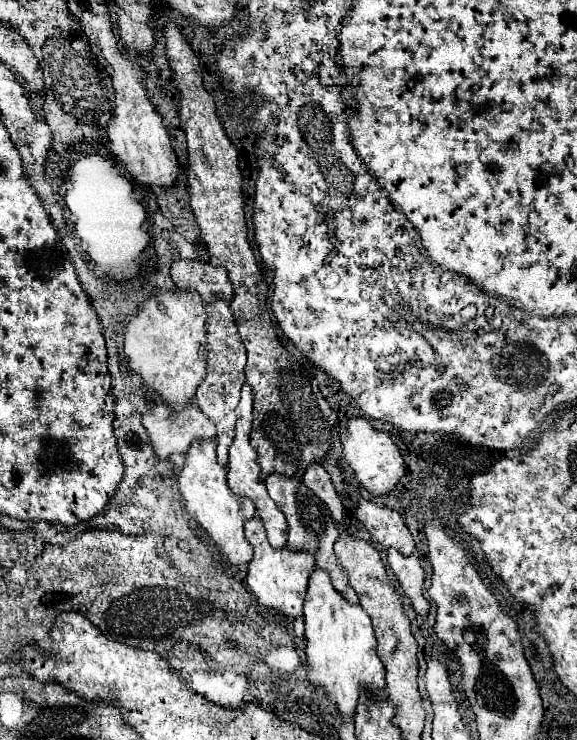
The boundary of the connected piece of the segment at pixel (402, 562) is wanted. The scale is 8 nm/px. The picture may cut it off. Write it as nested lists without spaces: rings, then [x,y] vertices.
[[[389,548],[387,554],[389,566],[395,572],[403,592],[407,598],[411,598],[413,608],[417,610],[419,616],[425,616],[429,610],[429,600],[423,596],[423,582],[425,582],[425,572],[421,568],[421,560],[417,554],[403,556],[395,548]]]

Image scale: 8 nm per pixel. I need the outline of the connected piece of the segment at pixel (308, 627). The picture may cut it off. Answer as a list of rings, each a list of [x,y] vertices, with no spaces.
[[[315,566],[309,576],[305,596],[305,644],[307,644],[307,674],[309,680],[321,686],[337,704],[343,722],[353,720],[359,684],[379,694],[385,688],[385,666],[377,656],[377,640],[371,618],[361,604],[347,602],[333,586],[327,570]]]

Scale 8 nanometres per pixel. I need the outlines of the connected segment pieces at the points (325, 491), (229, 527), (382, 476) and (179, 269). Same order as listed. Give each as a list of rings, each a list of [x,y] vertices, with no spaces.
[[[313,462],[305,470],[305,474],[303,474],[303,482],[305,482],[305,486],[315,496],[319,496],[327,504],[327,508],[331,510],[333,520],[343,522],[343,504],[341,504],[341,498],[337,496],[335,488],[333,488],[333,482],[331,482],[329,474],[323,470],[323,466],[319,466],[317,462]]]
[[[195,440],[187,452],[185,468],[179,474],[179,490],[185,498],[185,506],[189,514],[207,530],[209,538],[219,546],[221,556],[227,564],[247,564],[251,560],[253,548],[245,540],[243,522],[255,516],[255,504],[247,498],[235,496],[235,492],[227,484],[227,470],[217,462],[215,440]]]
[[[349,418],[345,434],[341,436],[341,444],[343,444],[343,460],[351,466],[363,488],[369,490],[373,496],[389,494],[399,482],[399,478],[405,474],[405,464],[397,444],[389,438],[389,434],[373,428],[365,418]]]
[[[173,260],[171,278],[177,288],[193,288],[201,294],[203,302],[221,298],[231,300],[233,286],[223,266],[211,266],[201,260]]]

